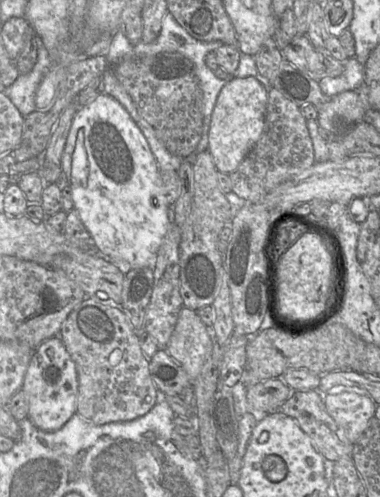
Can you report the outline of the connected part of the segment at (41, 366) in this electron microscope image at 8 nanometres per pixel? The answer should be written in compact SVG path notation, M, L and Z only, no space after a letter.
M59 336L41 342L33 352L25 372L22 390L28 399L28 418L42 431L59 430L77 412L76 366Z

